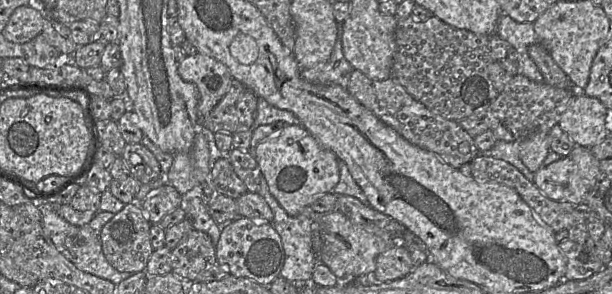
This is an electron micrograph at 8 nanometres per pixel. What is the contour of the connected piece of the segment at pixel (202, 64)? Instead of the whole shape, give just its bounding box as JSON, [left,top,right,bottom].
[178,53,232,119]

